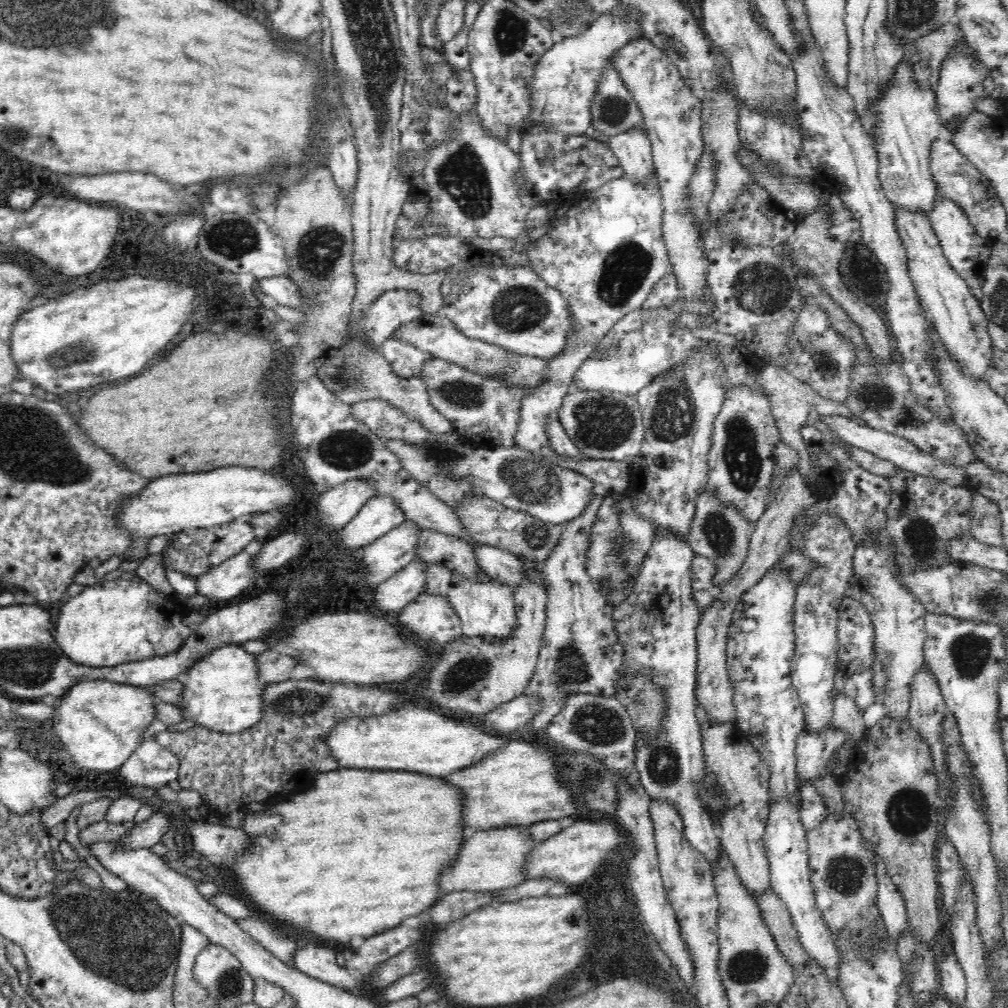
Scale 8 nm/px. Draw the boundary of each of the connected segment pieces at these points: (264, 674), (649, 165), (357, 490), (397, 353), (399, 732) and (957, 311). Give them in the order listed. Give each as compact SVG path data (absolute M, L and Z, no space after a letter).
M268 649L260 654L254 654L258 661L258 677L266 683L280 683L290 680L290 673L300 663L292 656L280 654L274 649Z
M626 129L626 132L612 136L608 146L618 158L624 175L633 182L643 185L657 176L652 144L642 129Z
M347 480L320 493L318 514L324 528L342 528L357 515L362 505L376 496L369 480Z
M393 335L388 339L387 347L382 354L392 365L392 369L401 377L420 377L422 365L434 357Z
M399 708L379 715L346 717L325 734L325 745L340 768L375 771L417 772L424 776L445 777L451 772L478 764L490 752L518 739L485 732L475 723L463 722L455 714L430 712L420 708Z
M895 209L895 216L896 229L907 250L909 276L918 295L921 310L931 322L951 359L961 366L962 372L982 380L991 363L993 342L987 329L988 319L981 307L981 301L970 293L970 287L952 269L944 256L929 215Z

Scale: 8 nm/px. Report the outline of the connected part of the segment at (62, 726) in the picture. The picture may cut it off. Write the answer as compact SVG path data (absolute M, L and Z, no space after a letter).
M106 680L80 681L54 704L51 742L66 751L78 768L104 772L114 770L122 766L136 748L140 748L140 736L157 718L154 701L154 693L144 691L144 688Z

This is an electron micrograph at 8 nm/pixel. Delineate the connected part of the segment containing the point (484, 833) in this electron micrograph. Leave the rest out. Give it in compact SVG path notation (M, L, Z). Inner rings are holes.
M498 826L496 828L488 828L486 830L478 830L469 832L462 840L462 848L458 852L456 862L453 862L440 876L439 889L442 893L455 892L463 890L471 890L471 892L487 892L497 891L500 889L515 887L521 885L527 880L523 868L525 867L527 856L537 845L535 840L532 840L530 831L527 826Z

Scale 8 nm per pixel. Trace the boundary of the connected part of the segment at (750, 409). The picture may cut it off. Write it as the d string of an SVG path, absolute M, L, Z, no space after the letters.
M742 385L739 389L734 387L725 392L722 408L715 417L708 451L709 479L706 490L714 493L714 497L720 497L726 505L734 505L734 509L738 509L742 517L746 517L748 521L756 522L768 508L766 495L775 471L773 450L776 443L782 441L776 429L776 421L772 416L769 400L746 385Z

